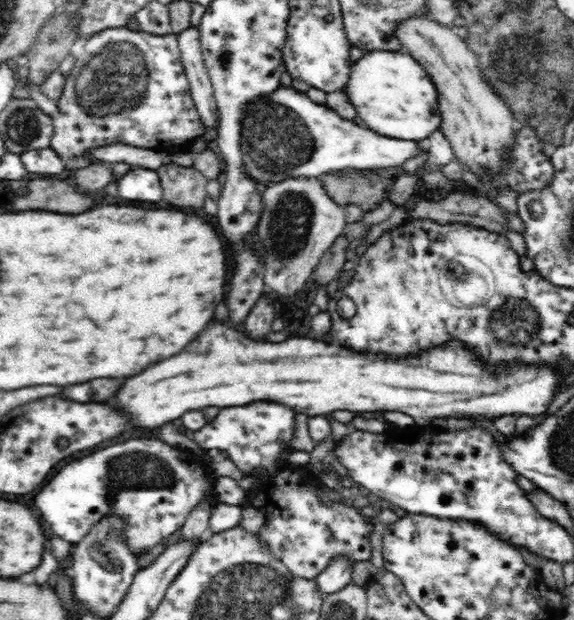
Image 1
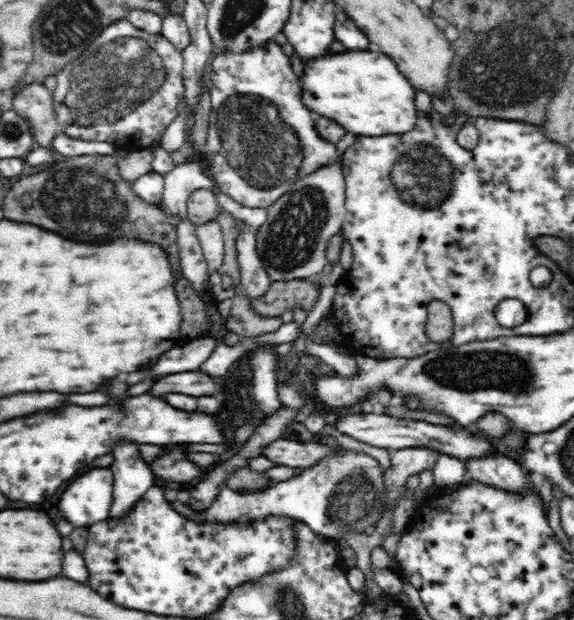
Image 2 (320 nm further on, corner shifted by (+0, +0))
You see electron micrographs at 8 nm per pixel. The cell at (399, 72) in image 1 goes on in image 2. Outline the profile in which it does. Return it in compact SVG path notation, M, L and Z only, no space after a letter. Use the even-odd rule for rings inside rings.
M344 52L306 62L302 92L312 112L336 120L350 134L402 135L412 130L416 122L414 88L398 72L396 64L380 52Z

